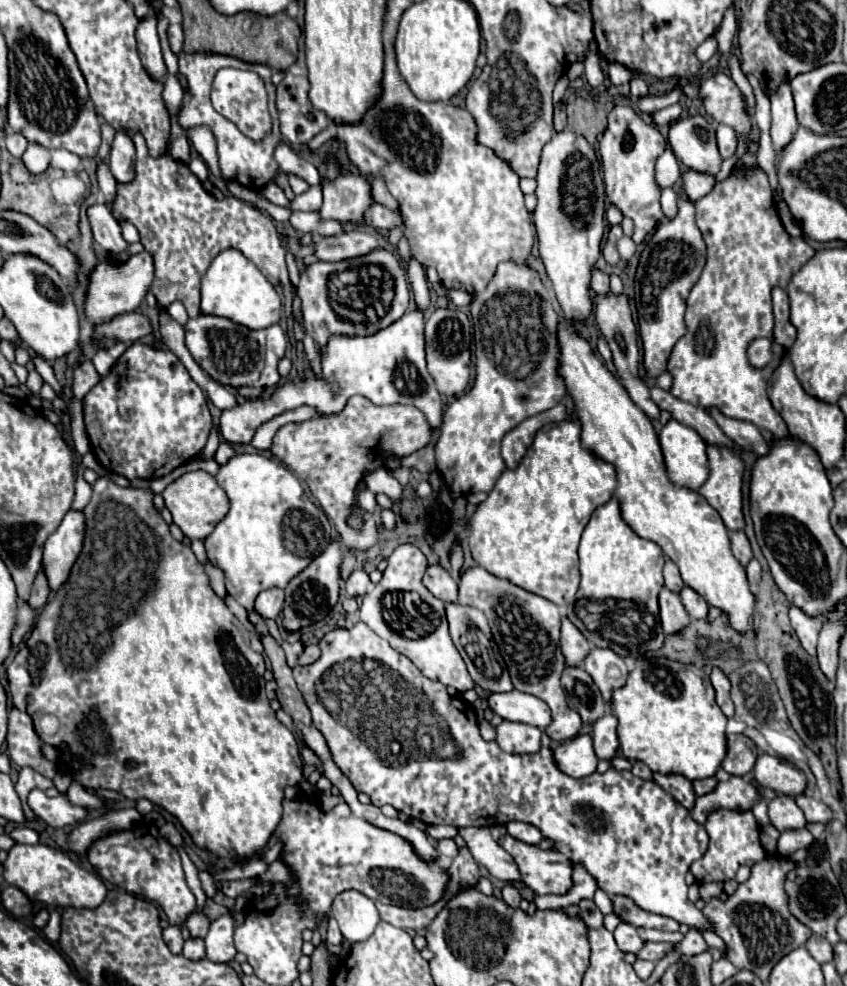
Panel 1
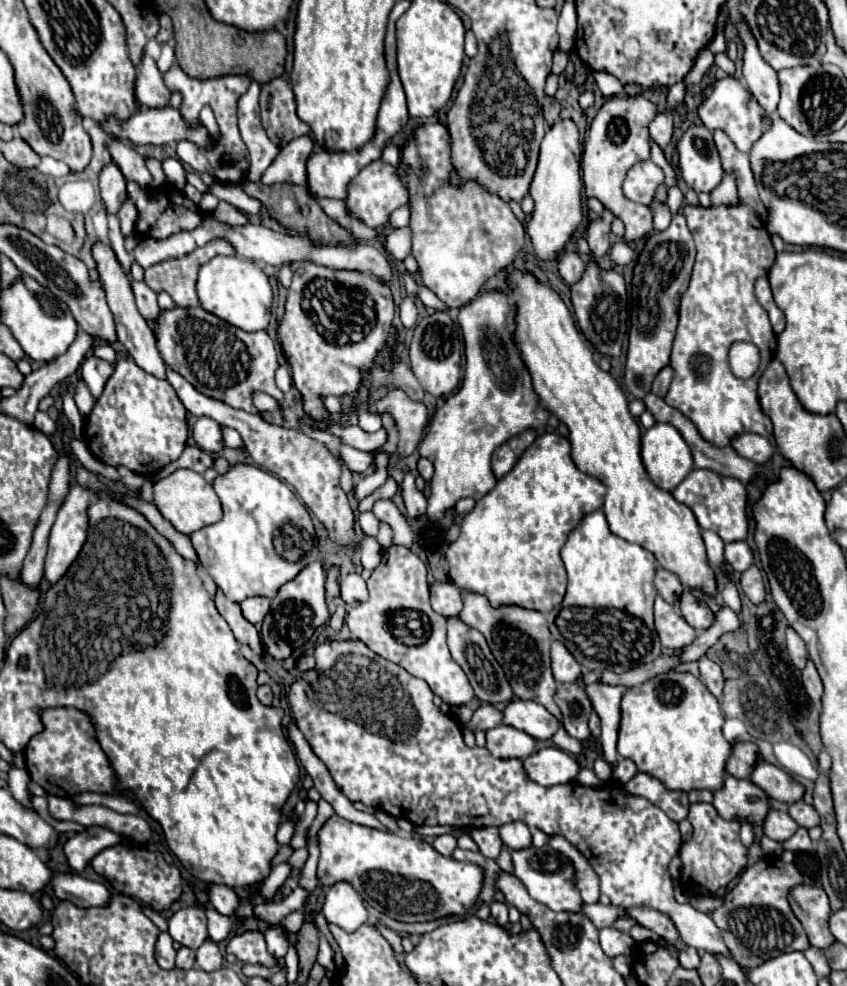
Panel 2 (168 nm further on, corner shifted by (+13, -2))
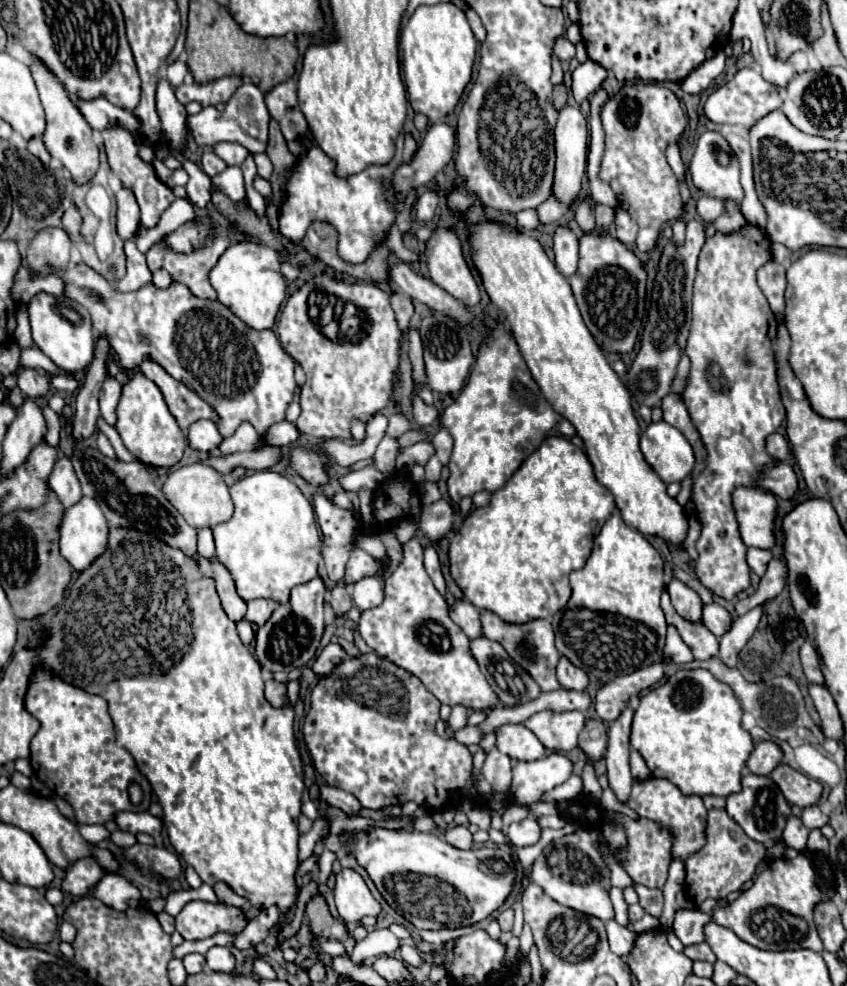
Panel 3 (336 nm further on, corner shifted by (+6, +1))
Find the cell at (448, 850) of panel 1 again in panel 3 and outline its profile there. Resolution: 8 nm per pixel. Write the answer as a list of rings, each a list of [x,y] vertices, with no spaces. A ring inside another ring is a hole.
[[[452,827],[446,831],[444,841],[450,843],[456,849],[472,849],[474,841],[472,841],[472,833],[466,827]]]

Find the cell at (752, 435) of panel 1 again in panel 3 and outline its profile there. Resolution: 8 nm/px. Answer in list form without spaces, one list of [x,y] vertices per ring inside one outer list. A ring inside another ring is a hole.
[[[772,433],[772,435],[766,437],[766,451],[768,451],[770,457],[774,457],[778,461],[784,461],[790,453],[790,445],[780,433]]]

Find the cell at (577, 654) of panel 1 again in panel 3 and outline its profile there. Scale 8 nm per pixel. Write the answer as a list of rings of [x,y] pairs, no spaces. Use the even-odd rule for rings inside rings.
[[[560,657],[558,667],[556,667],[556,677],[560,681],[560,685],[564,689],[576,689],[576,691],[584,691],[588,687],[588,675],[584,673],[584,669],[576,669],[576,665],[572,665],[568,661],[568,657]]]

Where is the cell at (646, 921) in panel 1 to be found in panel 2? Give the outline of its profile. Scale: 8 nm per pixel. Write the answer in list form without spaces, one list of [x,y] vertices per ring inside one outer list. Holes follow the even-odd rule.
[[[643,906],[629,908],[629,914],[631,914],[631,918],[637,920],[641,926],[653,930],[653,932],[659,934],[661,938],[665,938],[667,942],[675,944],[675,942],[679,940],[679,932],[677,932],[673,920],[671,920],[667,914],[655,910],[655,908],[643,908]]]

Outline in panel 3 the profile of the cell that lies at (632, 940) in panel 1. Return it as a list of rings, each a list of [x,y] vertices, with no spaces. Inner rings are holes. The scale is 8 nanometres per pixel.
[[[614,919],[606,921],[606,931],[608,931],[608,941],[610,941],[610,949],[620,955],[626,957],[632,951],[632,945],[636,943],[636,933],[630,931],[628,927],[618,925]]]

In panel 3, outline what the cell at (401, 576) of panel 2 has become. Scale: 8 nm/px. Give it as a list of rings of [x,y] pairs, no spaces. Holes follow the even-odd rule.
[[[412,537],[408,543],[402,545],[404,557],[398,565],[398,569],[384,581],[384,601],[376,609],[368,609],[360,613],[358,631],[362,639],[368,643],[370,649],[374,649],[378,655],[390,659],[392,663],[404,667],[412,675],[416,675],[428,691],[434,693],[434,697],[440,703],[446,705],[464,705],[468,709],[490,709],[498,703],[496,693],[490,689],[486,677],[478,669],[472,653],[470,653],[470,639],[464,635],[464,631],[448,617],[448,603],[444,597],[436,591],[432,579],[428,577],[424,563],[422,563],[422,545],[418,537]]]

